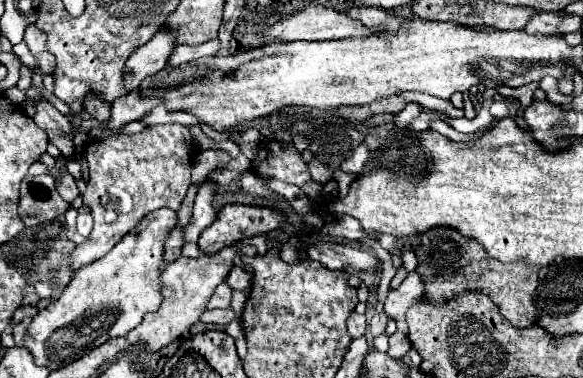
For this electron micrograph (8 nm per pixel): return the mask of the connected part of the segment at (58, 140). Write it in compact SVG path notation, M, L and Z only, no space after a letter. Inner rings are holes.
M27 88L27 98L35 98L37 102L37 114L35 114L35 122L49 132L49 140L51 144L55 144L61 154L65 156L65 160L73 160L75 156L75 144L73 144L73 126L71 122L59 112L55 110L53 104L49 104L43 94L37 88Z

